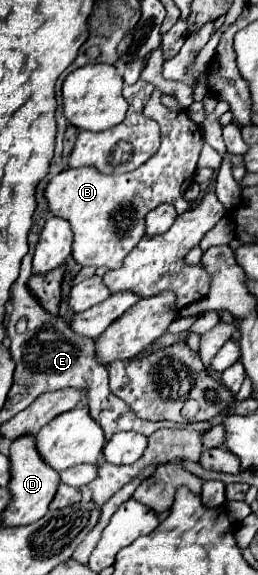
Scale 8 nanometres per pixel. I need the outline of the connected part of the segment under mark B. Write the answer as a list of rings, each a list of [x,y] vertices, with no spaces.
[[[154,89],[144,109],[144,115],[152,117],[162,131],[162,145],[152,159],[148,159],[136,171],[124,175],[100,175],[94,167],[66,169],[52,177],[52,181],[44,189],[50,213],[54,217],[66,219],[72,227],[72,257],[82,267],[92,265],[120,269],[124,257],[138,245],[138,241],[146,233],[144,219],[148,211],[152,211],[160,203],[172,203],[178,215],[190,209],[190,201],[184,199],[184,191],[188,189],[196,171],[196,161],[202,151],[204,139],[200,127],[188,117],[188,113],[168,111],[168,107],[160,103],[160,95],[162,93]]]

